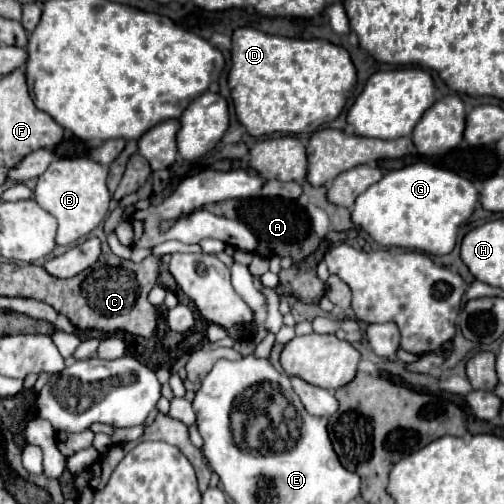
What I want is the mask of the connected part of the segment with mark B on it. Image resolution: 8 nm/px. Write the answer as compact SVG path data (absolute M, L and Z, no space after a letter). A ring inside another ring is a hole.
M81 156L55 160L39 176L35 188L35 200L43 210L47 210L57 218L59 222L57 244L69 246L81 236L95 230L105 220L111 202L111 194L107 190L107 174L109 174L107 166L101 166L93 158Z

